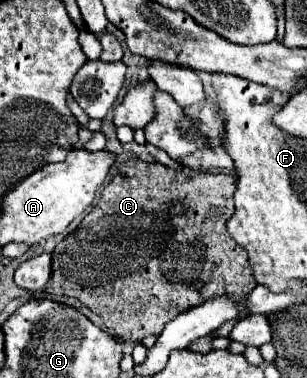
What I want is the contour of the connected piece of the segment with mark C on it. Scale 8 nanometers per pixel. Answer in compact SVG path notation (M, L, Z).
M141 159L125 161L119 173L105 185L93 211L85 215L73 233L55 245L47 293L77 297L131 345L147 335L159 335L179 313L217 295L229 295L235 301L247 299L257 281L247 253L227 231L227 221L233 215L233 191L235 179L225 173L197 173L189 177L161 163L145 163Z

